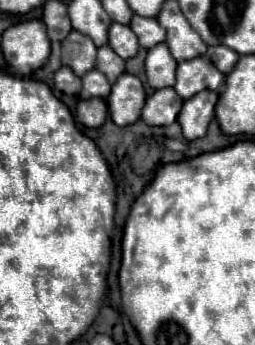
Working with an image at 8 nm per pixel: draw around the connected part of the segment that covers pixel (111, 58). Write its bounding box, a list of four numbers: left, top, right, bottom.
[95,46,125,84]

